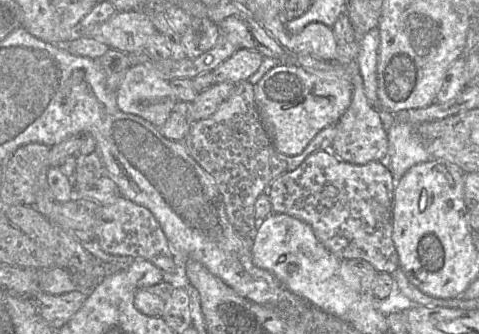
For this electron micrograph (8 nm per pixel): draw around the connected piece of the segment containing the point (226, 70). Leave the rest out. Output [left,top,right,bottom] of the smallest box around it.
[213,49,264,82]

